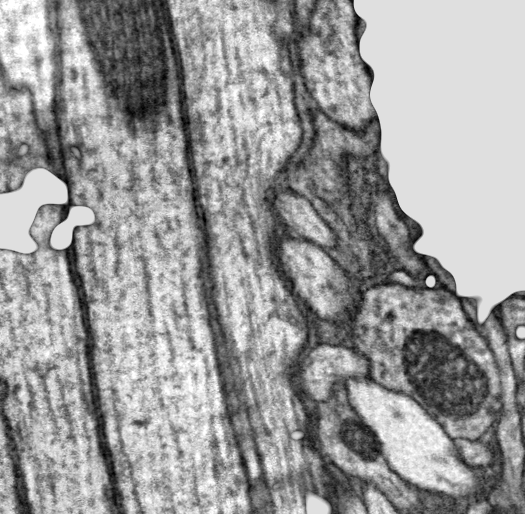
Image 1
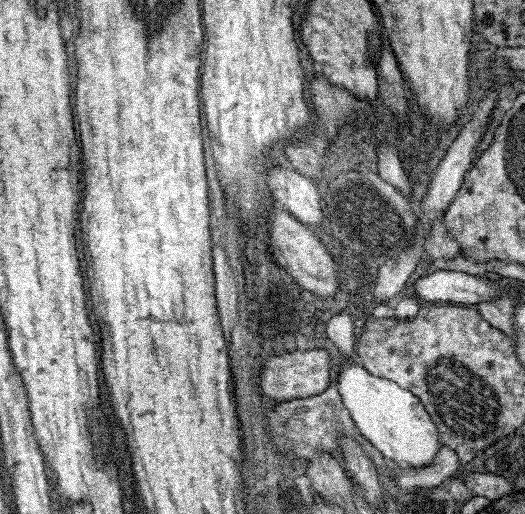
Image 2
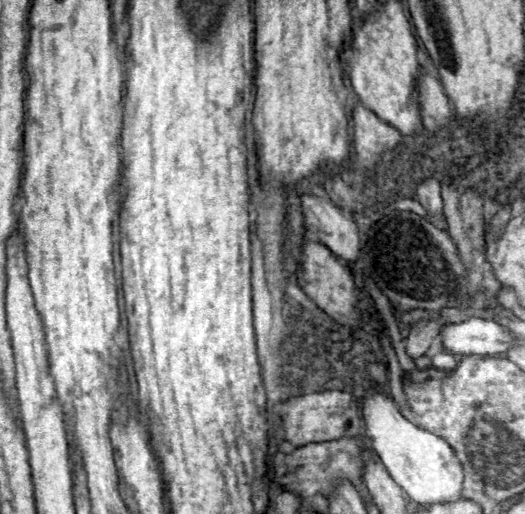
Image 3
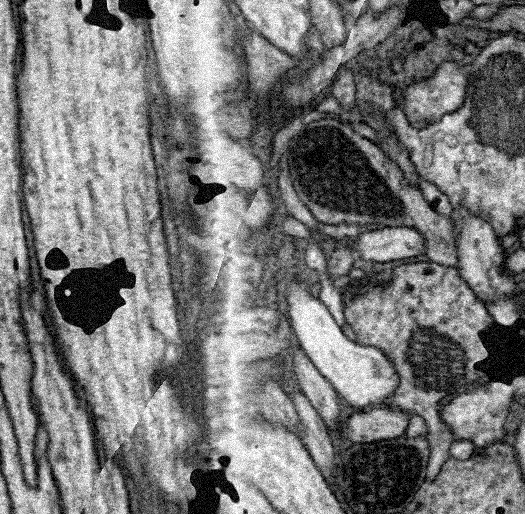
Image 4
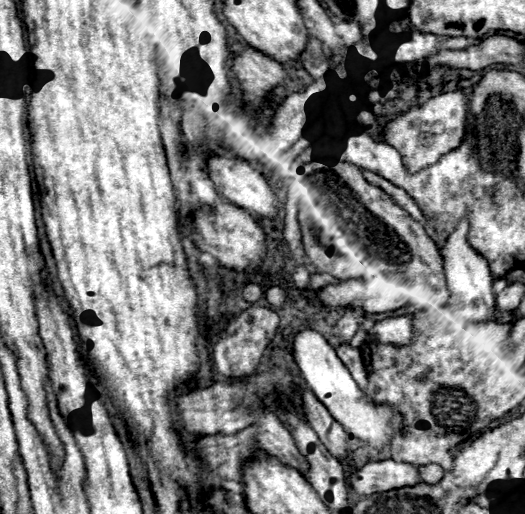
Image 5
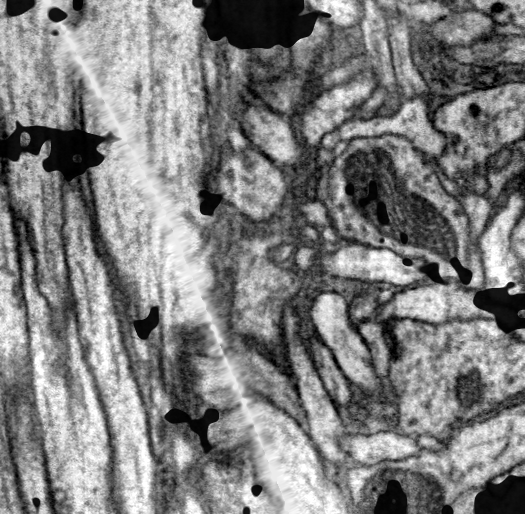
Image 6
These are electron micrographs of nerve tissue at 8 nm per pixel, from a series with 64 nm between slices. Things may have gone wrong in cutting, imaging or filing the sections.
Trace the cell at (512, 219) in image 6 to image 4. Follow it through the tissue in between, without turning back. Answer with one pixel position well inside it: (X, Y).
(480, 257)

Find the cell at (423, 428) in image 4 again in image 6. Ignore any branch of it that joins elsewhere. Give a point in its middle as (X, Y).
(427, 441)

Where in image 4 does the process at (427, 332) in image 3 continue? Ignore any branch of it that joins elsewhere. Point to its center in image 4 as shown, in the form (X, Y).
(342, 261)

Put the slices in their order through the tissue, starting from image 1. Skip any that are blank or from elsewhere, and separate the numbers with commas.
1, 2, 3, 4, 5, 6

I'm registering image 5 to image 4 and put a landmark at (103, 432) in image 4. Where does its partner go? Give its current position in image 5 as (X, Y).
(135, 458)

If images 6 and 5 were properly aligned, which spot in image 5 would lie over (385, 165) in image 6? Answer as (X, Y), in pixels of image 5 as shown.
(333, 185)

